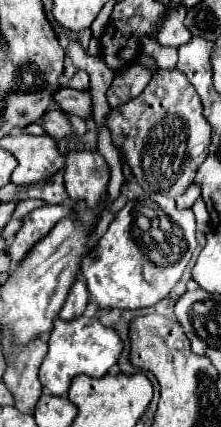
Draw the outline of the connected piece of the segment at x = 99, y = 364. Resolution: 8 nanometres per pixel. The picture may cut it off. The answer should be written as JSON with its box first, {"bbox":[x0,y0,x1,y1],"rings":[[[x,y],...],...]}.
{"bbox":[39,315,123,397],"rings":[[[85,315],[79,319],[73,319],[73,321],[55,319],[55,327],[49,337],[49,353],[39,371],[41,385],[45,389],[49,389],[51,393],[63,397],[63,395],[67,395],[73,377],[77,377],[77,375],[103,377],[117,363],[121,347],[123,347],[123,343],[117,337],[117,333],[111,327],[101,325],[97,319],[89,319]]]}

